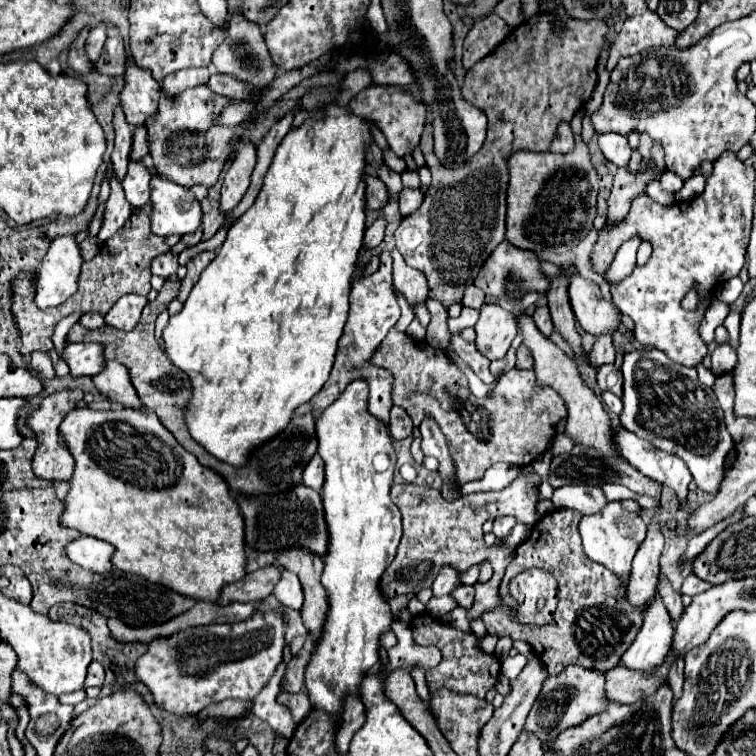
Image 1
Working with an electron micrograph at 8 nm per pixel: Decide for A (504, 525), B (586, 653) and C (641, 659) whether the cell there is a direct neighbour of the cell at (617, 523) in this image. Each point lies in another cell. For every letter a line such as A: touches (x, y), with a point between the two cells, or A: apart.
A: apart
B: touches (596, 561)
C: apart

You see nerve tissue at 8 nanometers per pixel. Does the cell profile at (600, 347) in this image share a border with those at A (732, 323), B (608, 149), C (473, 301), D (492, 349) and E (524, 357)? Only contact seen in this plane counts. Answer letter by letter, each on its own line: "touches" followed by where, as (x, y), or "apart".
A: apart
B: apart
C: apart
D: apart
E: apart

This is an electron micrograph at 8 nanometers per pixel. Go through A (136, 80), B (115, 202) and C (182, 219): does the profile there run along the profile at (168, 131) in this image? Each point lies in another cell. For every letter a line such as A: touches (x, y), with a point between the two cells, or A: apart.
A: touches (157, 111)
B: apart
C: touches (175, 182)

